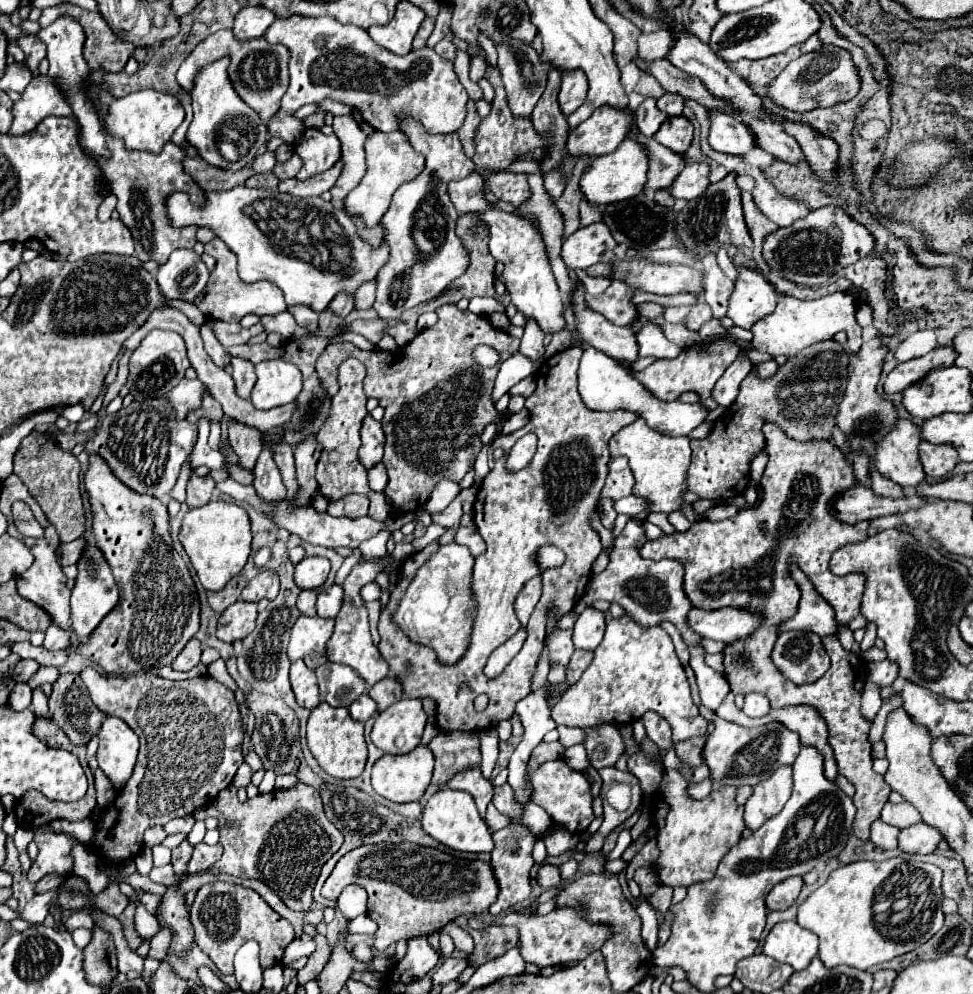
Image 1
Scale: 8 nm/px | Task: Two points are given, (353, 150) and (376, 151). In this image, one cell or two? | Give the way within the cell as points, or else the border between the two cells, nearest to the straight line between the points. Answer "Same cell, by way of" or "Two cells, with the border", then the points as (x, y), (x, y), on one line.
Two cells, with the border (343, 206), (345, 198), (361, 183), (361, 180), (365, 177), (365, 174), (367, 173), (366, 152), (364, 147), (368, 137)

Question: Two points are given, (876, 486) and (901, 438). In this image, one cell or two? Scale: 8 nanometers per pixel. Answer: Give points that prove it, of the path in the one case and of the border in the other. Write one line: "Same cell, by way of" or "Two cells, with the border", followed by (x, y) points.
Two cells, with the border (872, 465), (881, 474), (888, 476), (899, 484), (901, 488), (907, 490)

